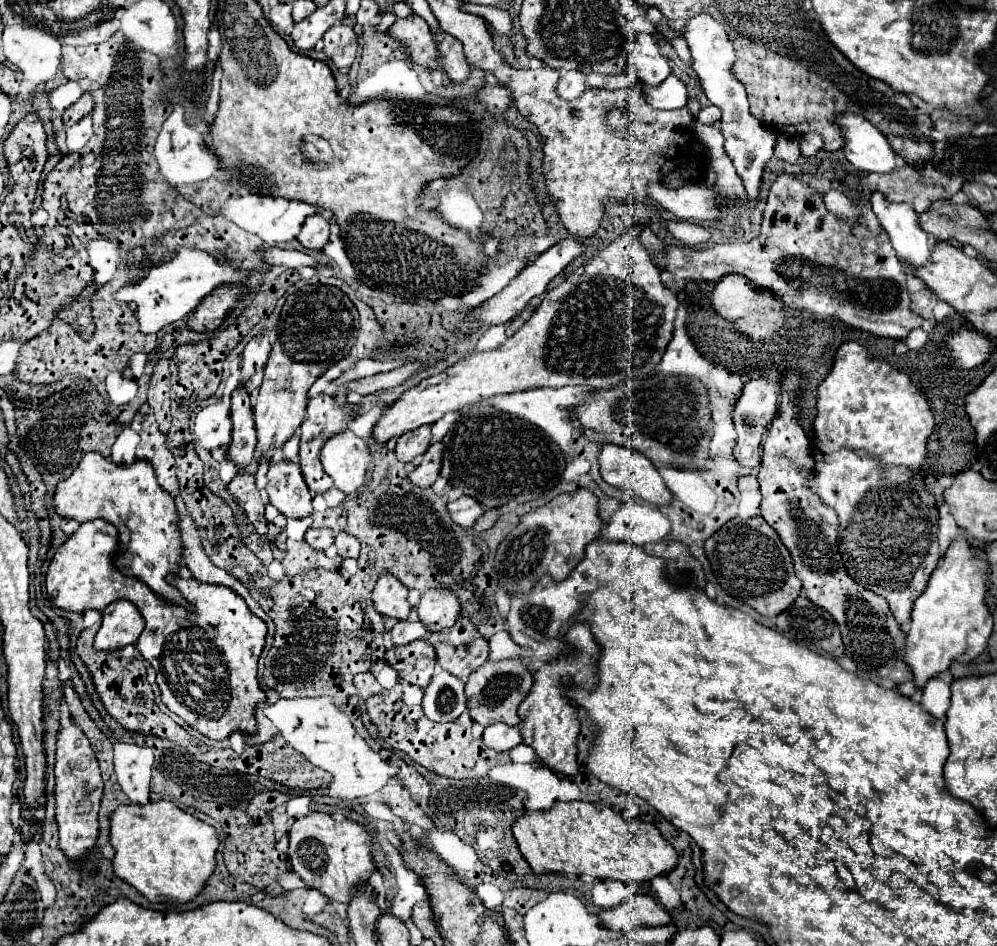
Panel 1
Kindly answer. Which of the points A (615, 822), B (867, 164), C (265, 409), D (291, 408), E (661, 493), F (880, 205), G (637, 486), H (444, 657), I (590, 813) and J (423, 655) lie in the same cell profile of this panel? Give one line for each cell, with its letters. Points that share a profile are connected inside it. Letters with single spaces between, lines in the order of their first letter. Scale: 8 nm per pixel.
A I
B
C D
E G
F
H
J

